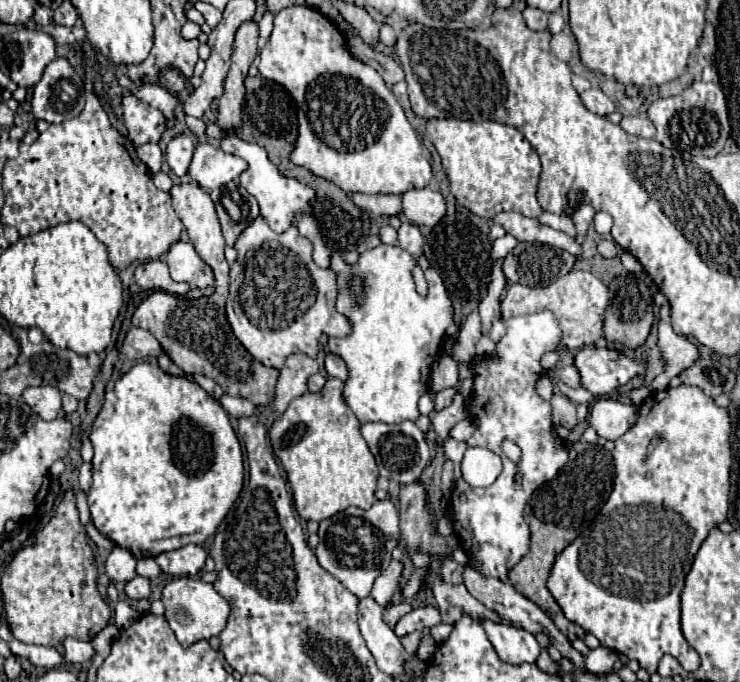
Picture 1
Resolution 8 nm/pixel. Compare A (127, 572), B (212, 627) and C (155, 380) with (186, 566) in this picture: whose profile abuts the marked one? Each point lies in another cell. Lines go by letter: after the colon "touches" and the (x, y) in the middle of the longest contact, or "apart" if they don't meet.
A: apart
B: touches (187, 577)
C: touches (177, 548)

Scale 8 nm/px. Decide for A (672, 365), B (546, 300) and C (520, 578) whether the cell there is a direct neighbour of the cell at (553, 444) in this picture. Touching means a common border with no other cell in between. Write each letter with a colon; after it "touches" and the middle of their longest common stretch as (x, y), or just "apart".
A: apart
B: touches (538, 311)
C: touches (527, 520)

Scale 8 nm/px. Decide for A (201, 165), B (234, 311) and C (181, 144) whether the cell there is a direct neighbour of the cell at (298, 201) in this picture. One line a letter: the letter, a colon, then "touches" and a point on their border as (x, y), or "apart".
A: touches (238, 156)
B: touches (273, 229)
C: apart

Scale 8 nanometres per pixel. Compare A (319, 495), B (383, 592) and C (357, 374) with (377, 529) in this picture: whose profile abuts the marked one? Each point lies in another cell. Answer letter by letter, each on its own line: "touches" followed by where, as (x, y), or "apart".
A: touches (348, 507)
B: touches (378, 575)
C: apart

